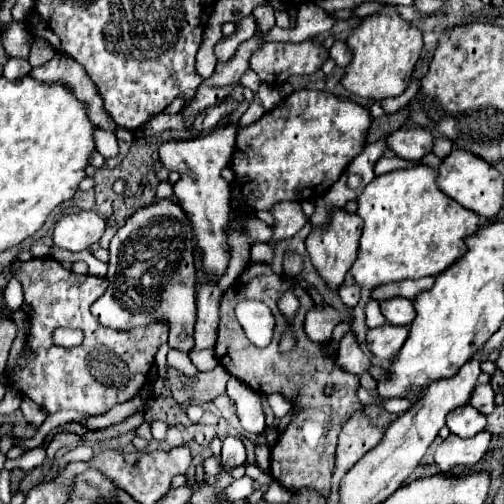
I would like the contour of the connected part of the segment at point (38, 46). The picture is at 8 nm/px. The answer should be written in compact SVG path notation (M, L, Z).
M34 43L32 45L32 67L42 67L50 59L54 59L56 51L48 43Z

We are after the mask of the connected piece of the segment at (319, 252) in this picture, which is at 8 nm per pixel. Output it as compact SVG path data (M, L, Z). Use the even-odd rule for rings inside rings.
M336 209L328 229L314 229L306 239L306 249L310 253L310 261L316 267L318 275L330 289L338 289L350 271L352 263L358 257L358 239L362 235L362 221L356 213L346 213L344 209Z

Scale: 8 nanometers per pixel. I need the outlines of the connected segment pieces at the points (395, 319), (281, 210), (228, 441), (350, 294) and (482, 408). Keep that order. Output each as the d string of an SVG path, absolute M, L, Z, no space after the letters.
M404 297L380 301L380 311L390 325L410 325L414 319L414 305Z
M282 201L282 203L274 205L270 213L276 219L276 223L274 223L274 239L270 241L272 247L274 247L274 243L278 239L294 237L308 223L308 217L304 215L300 203L296 203L296 201Z
M226 437L222 443L222 465L224 471L230 473L234 467L240 467L246 463L246 449L244 443L236 437Z
M342 285L338 293L340 293L342 303L348 305L348 307L356 307L358 301L360 301L360 287L358 287L358 285L350 285L350 287Z
M476 385L468 403L484 415L492 413L492 409L494 409L494 391L492 391L492 387L490 385Z

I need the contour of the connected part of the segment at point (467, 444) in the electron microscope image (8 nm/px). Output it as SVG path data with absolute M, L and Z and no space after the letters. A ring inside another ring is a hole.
M482 431L472 439L448 435L442 441L442 445L436 447L434 465L436 465L438 473L446 473L458 465L474 467L484 457L484 453L488 451L488 443L490 443L488 431Z

